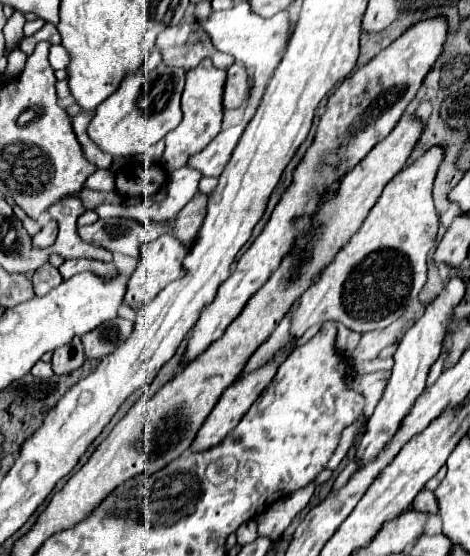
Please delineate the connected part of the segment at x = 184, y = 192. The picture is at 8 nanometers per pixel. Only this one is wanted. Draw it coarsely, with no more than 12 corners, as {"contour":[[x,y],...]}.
{"contour":[[185,166],[169,174],[161,204],[103,202],[101,218],[125,216],[147,224],[171,220],[199,192],[201,172]]}

